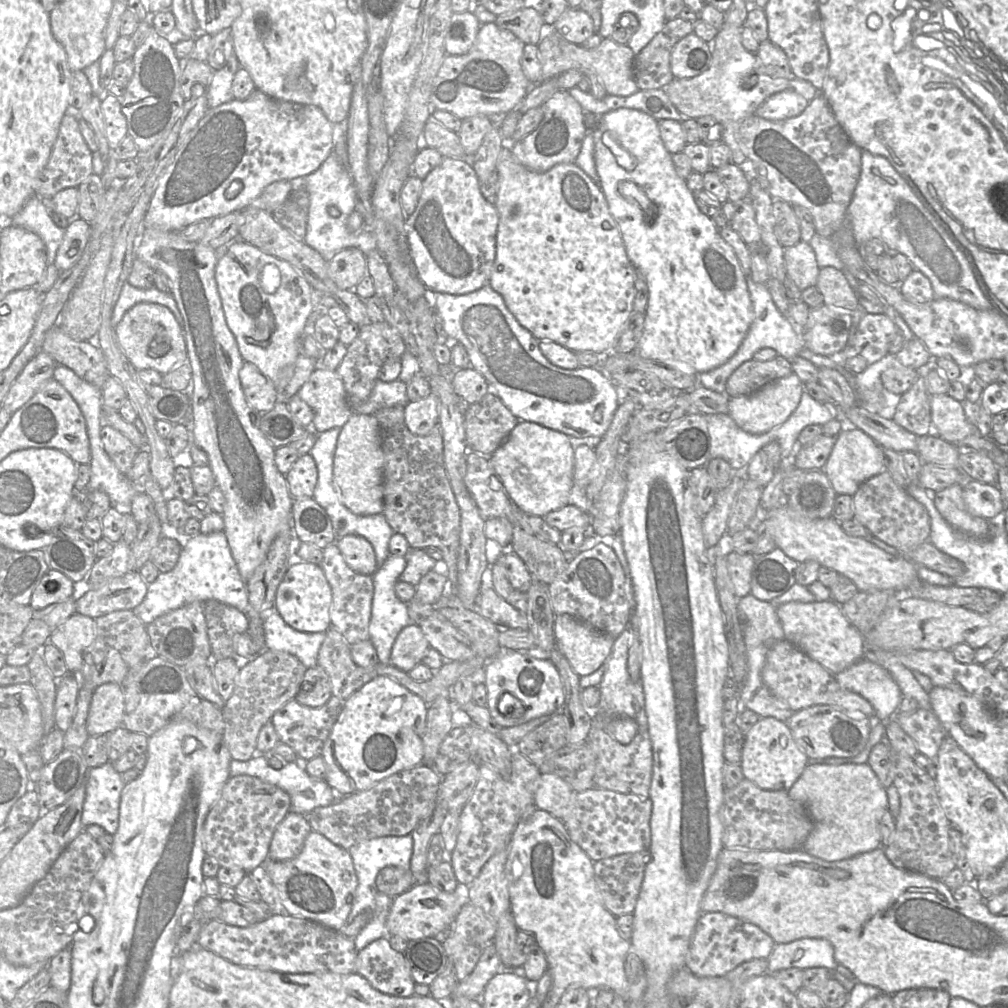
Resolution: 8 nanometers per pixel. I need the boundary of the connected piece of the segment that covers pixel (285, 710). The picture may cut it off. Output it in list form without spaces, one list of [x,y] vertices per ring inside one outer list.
[[[332,695],[323,706],[311,708],[301,705],[296,698],[290,700],[276,711],[271,719],[279,741],[291,747],[302,764],[316,756],[321,756],[324,743],[340,715],[343,702],[338,697]]]

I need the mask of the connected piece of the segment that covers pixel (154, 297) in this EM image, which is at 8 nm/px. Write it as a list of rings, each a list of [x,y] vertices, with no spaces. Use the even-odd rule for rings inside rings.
[[[128,281],[123,285],[118,301],[113,309],[112,326],[115,328],[128,310],[142,302],[156,303],[167,307],[174,314],[184,332],[184,320],[172,294],[162,292],[156,287],[139,289],[132,286]]]

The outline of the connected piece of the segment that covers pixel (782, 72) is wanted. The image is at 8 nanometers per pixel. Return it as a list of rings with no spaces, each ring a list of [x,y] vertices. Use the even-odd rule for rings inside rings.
[[[767,40],[761,42],[757,52],[756,74],[770,75],[774,79],[794,77],[786,53],[777,45]]]

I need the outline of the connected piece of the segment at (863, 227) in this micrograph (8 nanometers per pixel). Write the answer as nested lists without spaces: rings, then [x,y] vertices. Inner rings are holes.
[[[862,150],[860,177],[847,210],[847,223],[858,246],[869,239],[878,238],[885,243],[888,252],[905,255],[914,269],[922,272],[930,280],[935,298],[956,300],[978,310],[993,308],[982,292],[966,255],[959,249],[945,228],[923,206],[907,181],[883,156]]]

